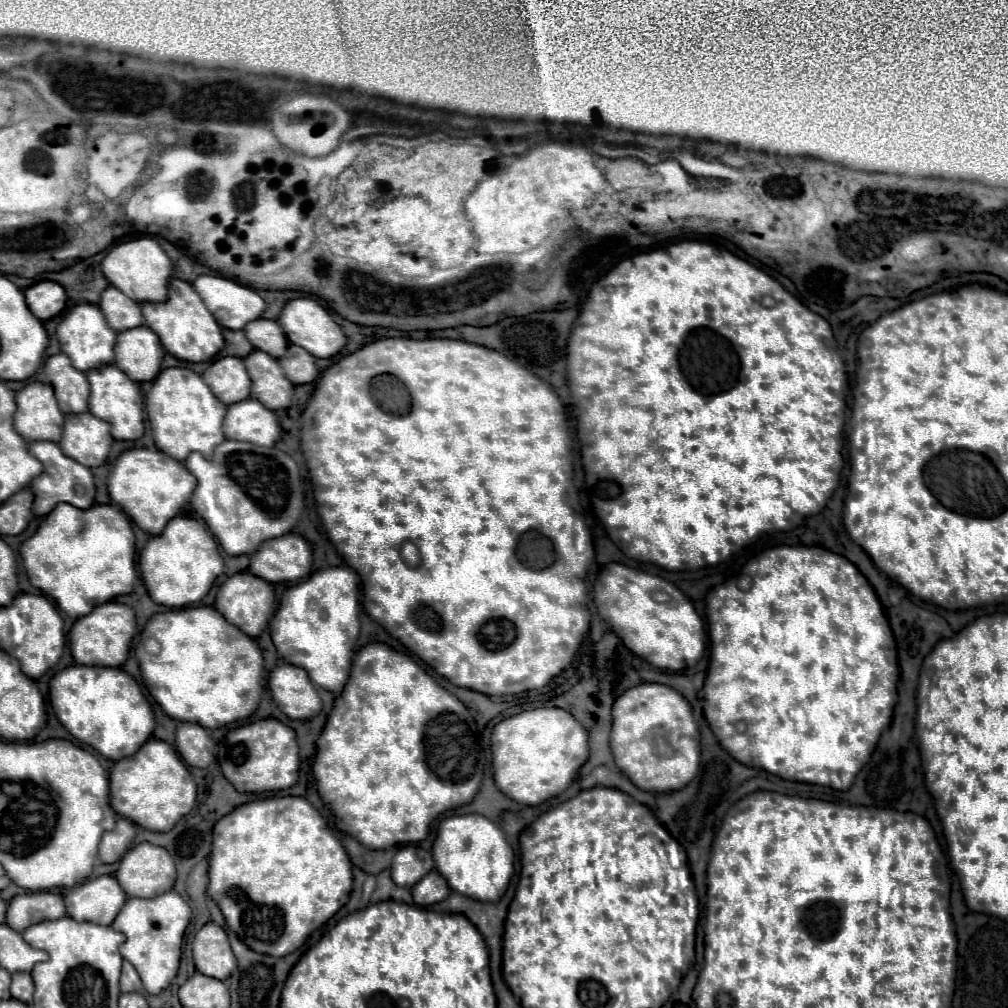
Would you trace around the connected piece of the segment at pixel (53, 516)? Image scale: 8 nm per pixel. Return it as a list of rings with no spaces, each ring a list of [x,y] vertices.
[[[58,504],[54,512],[50,512],[44,518],[36,534],[22,544],[20,554],[30,584],[42,590],[48,598],[52,598],[56,606],[72,618],[86,616],[92,612],[94,606],[104,604],[120,594],[130,594],[136,581],[134,532],[126,514],[116,506],[96,504],[94,508],[80,510],[80,508],[70,508],[70,504]]]

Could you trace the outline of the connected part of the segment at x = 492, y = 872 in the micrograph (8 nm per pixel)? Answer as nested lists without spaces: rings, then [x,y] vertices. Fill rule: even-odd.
[[[480,814],[444,818],[438,824],[432,856],[438,874],[446,878],[452,890],[478,902],[498,902],[514,876],[514,852],[504,832]]]

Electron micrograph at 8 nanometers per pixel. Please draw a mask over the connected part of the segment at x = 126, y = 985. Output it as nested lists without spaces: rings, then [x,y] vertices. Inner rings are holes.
[[[124,960],[124,968],[122,968],[122,976],[120,976],[120,990],[122,992],[142,992],[142,980],[138,976],[138,972],[134,970],[134,966]]]

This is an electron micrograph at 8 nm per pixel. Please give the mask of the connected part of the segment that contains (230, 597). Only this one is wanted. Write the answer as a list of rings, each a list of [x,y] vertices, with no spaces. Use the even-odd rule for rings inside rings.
[[[238,572],[230,576],[216,594],[216,610],[222,612],[222,616],[238,626],[242,632],[246,632],[250,638],[258,638],[262,630],[266,628],[272,612],[274,612],[274,590],[272,584],[266,580],[250,574],[250,572]]]

